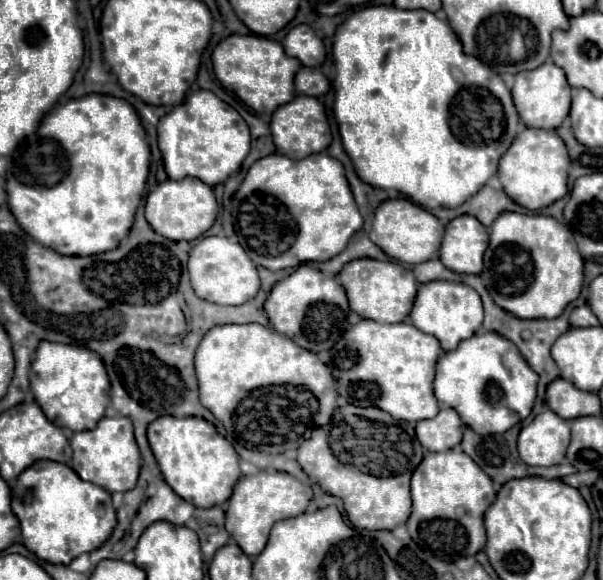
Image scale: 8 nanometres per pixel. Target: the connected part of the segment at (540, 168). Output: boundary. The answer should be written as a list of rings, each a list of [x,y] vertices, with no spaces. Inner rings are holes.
[[[525,129],[499,161],[499,181],[505,193],[521,207],[537,211],[567,195],[569,155],[563,139],[545,129]]]

